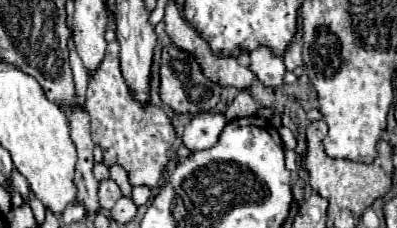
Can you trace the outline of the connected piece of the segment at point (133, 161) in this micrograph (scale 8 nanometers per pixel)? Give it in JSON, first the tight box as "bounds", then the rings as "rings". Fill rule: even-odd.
{"bounds":[86,41,176,189],"rings":[[[118,41],[108,43],[102,63],[88,79],[86,109],[90,113],[92,141],[98,147],[102,147],[102,153],[104,153],[102,163],[106,167],[120,165],[126,169],[132,187],[146,185],[154,189],[160,185],[162,173],[170,161],[172,145],[176,141],[176,129],[162,107],[156,107],[150,101],[138,103],[134,99],[132,91],[128,89],[120,73],[118,51],[120,51]]]}

